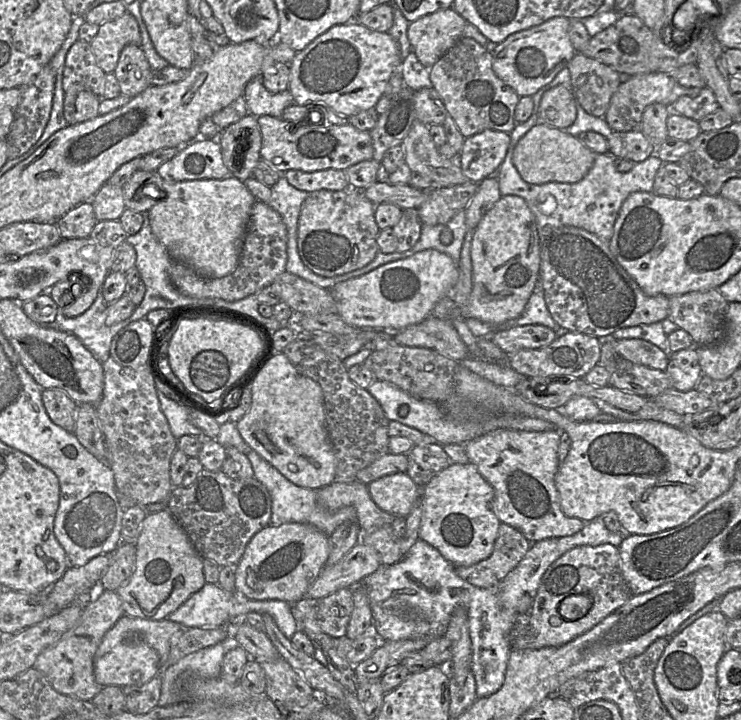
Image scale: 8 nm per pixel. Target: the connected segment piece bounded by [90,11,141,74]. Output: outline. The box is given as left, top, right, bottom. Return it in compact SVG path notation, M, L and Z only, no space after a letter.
M126 11L119 18L100 24L90 44L96 64L106 74L113 73L120 53L126 45L141 47L141 33L137 20Z

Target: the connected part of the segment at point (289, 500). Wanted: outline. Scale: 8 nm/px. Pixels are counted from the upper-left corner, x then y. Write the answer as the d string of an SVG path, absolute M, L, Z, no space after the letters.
M228 421L220 425L216 441L223 447L233 446L237 448L250 460L254 472L254 478L267 488L271 496L272 512L270 525L280 526L285 523L310 524L321 530L327 536L330 536L338 526L345 522L357 523L357 513L354 507L346 506L333 511L327 510L321 507L316 501L317 489L302 488L289 481L243 440L238 432L236 423Z

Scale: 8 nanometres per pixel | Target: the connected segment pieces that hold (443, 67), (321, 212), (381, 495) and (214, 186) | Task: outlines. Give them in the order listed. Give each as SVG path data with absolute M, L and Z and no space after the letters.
M462 37L430 69L433 88L467 138L490 129L510 133L515 125L515 108L520 96L493 71L492 54L473 38Z
M351 186L341 191L310 192L302 203L297 230L298 253L304 265L317 275L334 277L370 263L379 251L377 237L380 228L375 221L374 212L375 205L364 195L363 190Z
M406 473L385 475L370 482L373 501L385 512L406 518L420 499L420 487Z
M230 176L225 179L201 179L168 182L162 179L160 200L148 211L154 236L166 248L171 259L181 261L197 273L209 278L221 278L232 273L242 251L247 222L256 199L243 181Z

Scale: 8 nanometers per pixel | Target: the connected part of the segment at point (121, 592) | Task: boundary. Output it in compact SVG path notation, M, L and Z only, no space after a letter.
M168 509L148 513L135 540L135 567L129 579L115 592L122 601L124 614L145 620L165 620L205 584L203 558Z

